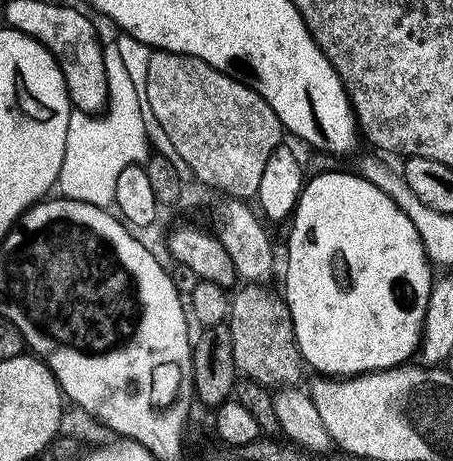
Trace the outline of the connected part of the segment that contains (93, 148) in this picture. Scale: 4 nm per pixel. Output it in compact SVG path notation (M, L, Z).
M103 41L102 55L104 72L108 76L110 101L105 110L96 114L86 114L83 110L71 113L64 164L60 164L56 190L63 198L106 208L116 196L116 180L120 180L120 172L141 163L147 157L148 143L142 115L144 98L139 83L134 82L132 76L128 76L128 68L124 68L124 59L120 56L117 41Z

